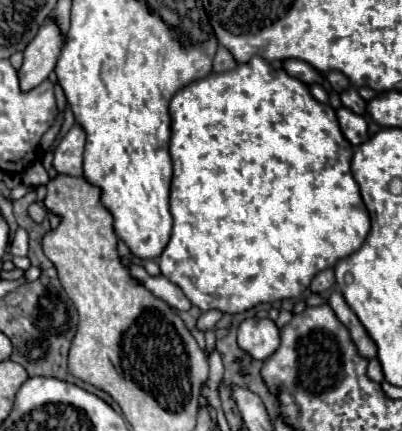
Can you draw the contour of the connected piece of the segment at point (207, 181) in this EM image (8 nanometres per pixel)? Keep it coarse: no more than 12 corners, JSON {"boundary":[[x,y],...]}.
{"boundary":[[263,57],[169,105],[161,275],[299,297],[369,233],[337,113]]}

